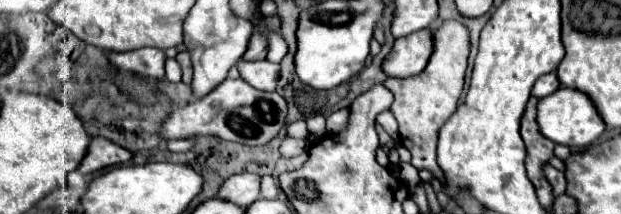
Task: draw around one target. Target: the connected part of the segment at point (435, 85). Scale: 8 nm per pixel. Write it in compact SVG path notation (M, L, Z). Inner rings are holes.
M445 20L441 28L433 32L433 54L425 70L405 80L383 82L383 86L395 94L391 112L399 122L401 144L411 152L411 164L417 170L425 168L433 172L433 176L441 182L443 188L445 188L445 176L437 164L437 138L439 138L439 130L457 108L457 102L463 90L469 50L471 50L471 40L469 40L469 28L465 26L465 22Z

